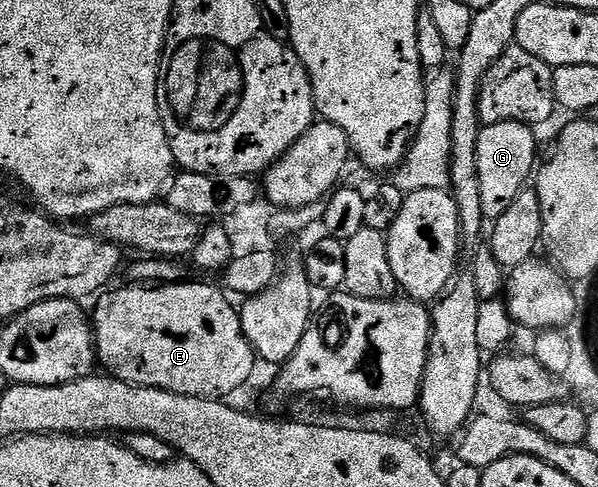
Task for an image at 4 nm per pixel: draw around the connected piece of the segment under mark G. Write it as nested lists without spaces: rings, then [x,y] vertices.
[[[500,122],[481,127],[475,157],[479,159],[479,192],[483,195],[486,219],[496,220],[503,216],[503,212],[515,204],[515,196],[530,185],[538,165],[537,138],[533,134],[536,134],[534,127],[522,122]]]

